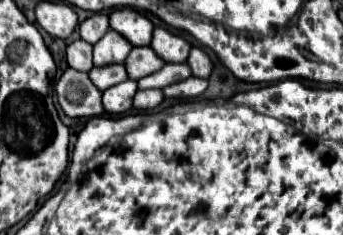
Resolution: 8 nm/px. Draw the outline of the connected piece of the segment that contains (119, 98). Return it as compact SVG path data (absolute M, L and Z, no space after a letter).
M123 81L119 85L103 91L103 109L107 115L123 115L133 109L133 95L137 91L137 81Z

